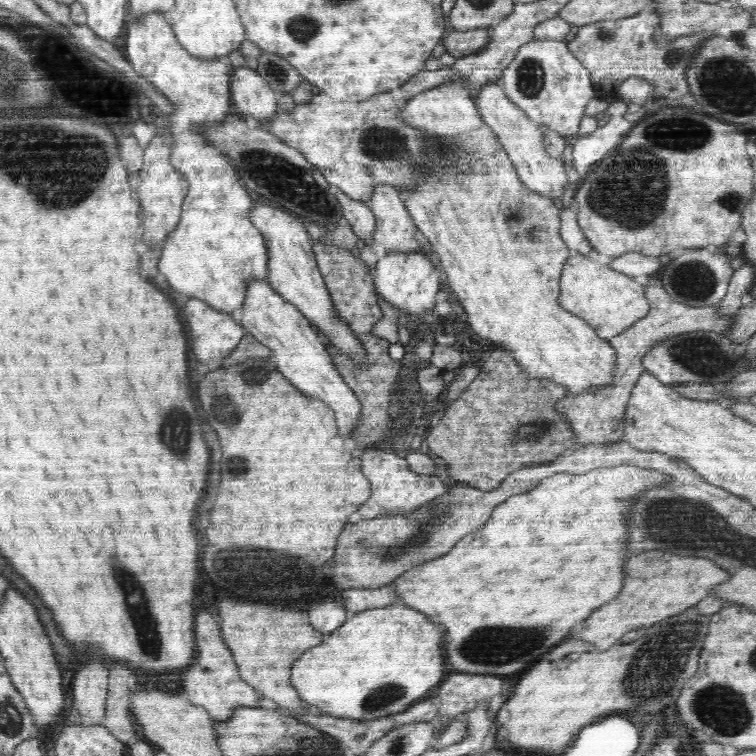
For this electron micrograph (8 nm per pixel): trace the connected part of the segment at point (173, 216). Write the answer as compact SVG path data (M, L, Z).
M156 136L145 149L143 164L140 171L140 184L134 190L142 204L142 214L144 224L141 228L143 231L142 241L148 246L162 244L166 241L167 236L178 226L184 205L184 198L188 192L188 181L184 176L171 164L172 146L164 142L162 136Z

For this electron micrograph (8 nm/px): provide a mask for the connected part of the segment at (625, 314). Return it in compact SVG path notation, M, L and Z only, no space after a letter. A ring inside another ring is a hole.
M572 253L561 270L559 284L559 305L583 318L605 341L646 317L650 308L647 288L637 284L634 277L621 274L608 265L600 265L592 256Z

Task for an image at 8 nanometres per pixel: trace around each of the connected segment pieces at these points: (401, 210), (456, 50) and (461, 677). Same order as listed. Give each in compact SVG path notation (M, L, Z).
M379 186L372 193L371 201L365 204L372 210L375 217L375 230L373 242L382 244L385 248L385 254L390 252L404 251L406 253L422 252L432 260L432 264L438 269L441 267L432 245L427 241L425 236L417 230L417 226L412 220L412 216L408 213L404 205L404 199L399 192L392 186Z
M475 28L465 31L450 31L441 38L446 45L446 52L456 59L468 54L476 54L478 50L484 50L485 43L488 42L491 28Z
M458 672L448 676L436 691L435 695L439 701L438 715L449 716L452 720L462 719L462 714L471 712L472 709L484 708L488 706L490 699L498 692L502 692L502 680L498 676L484 676L484 674L468 674L466 672Z

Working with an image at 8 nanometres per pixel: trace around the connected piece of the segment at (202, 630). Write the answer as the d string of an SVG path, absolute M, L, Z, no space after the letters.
M206 610L196 612L196 662L188 665L188 670L184 670L178 680L182 684L178 690L188 692L189 701L193 705L204 707L215 722L230 720L235 708L258 707L262 696L241 678L232 652L228 654L229 649L220 638L220 624L222 620L218 614L210 614Z

